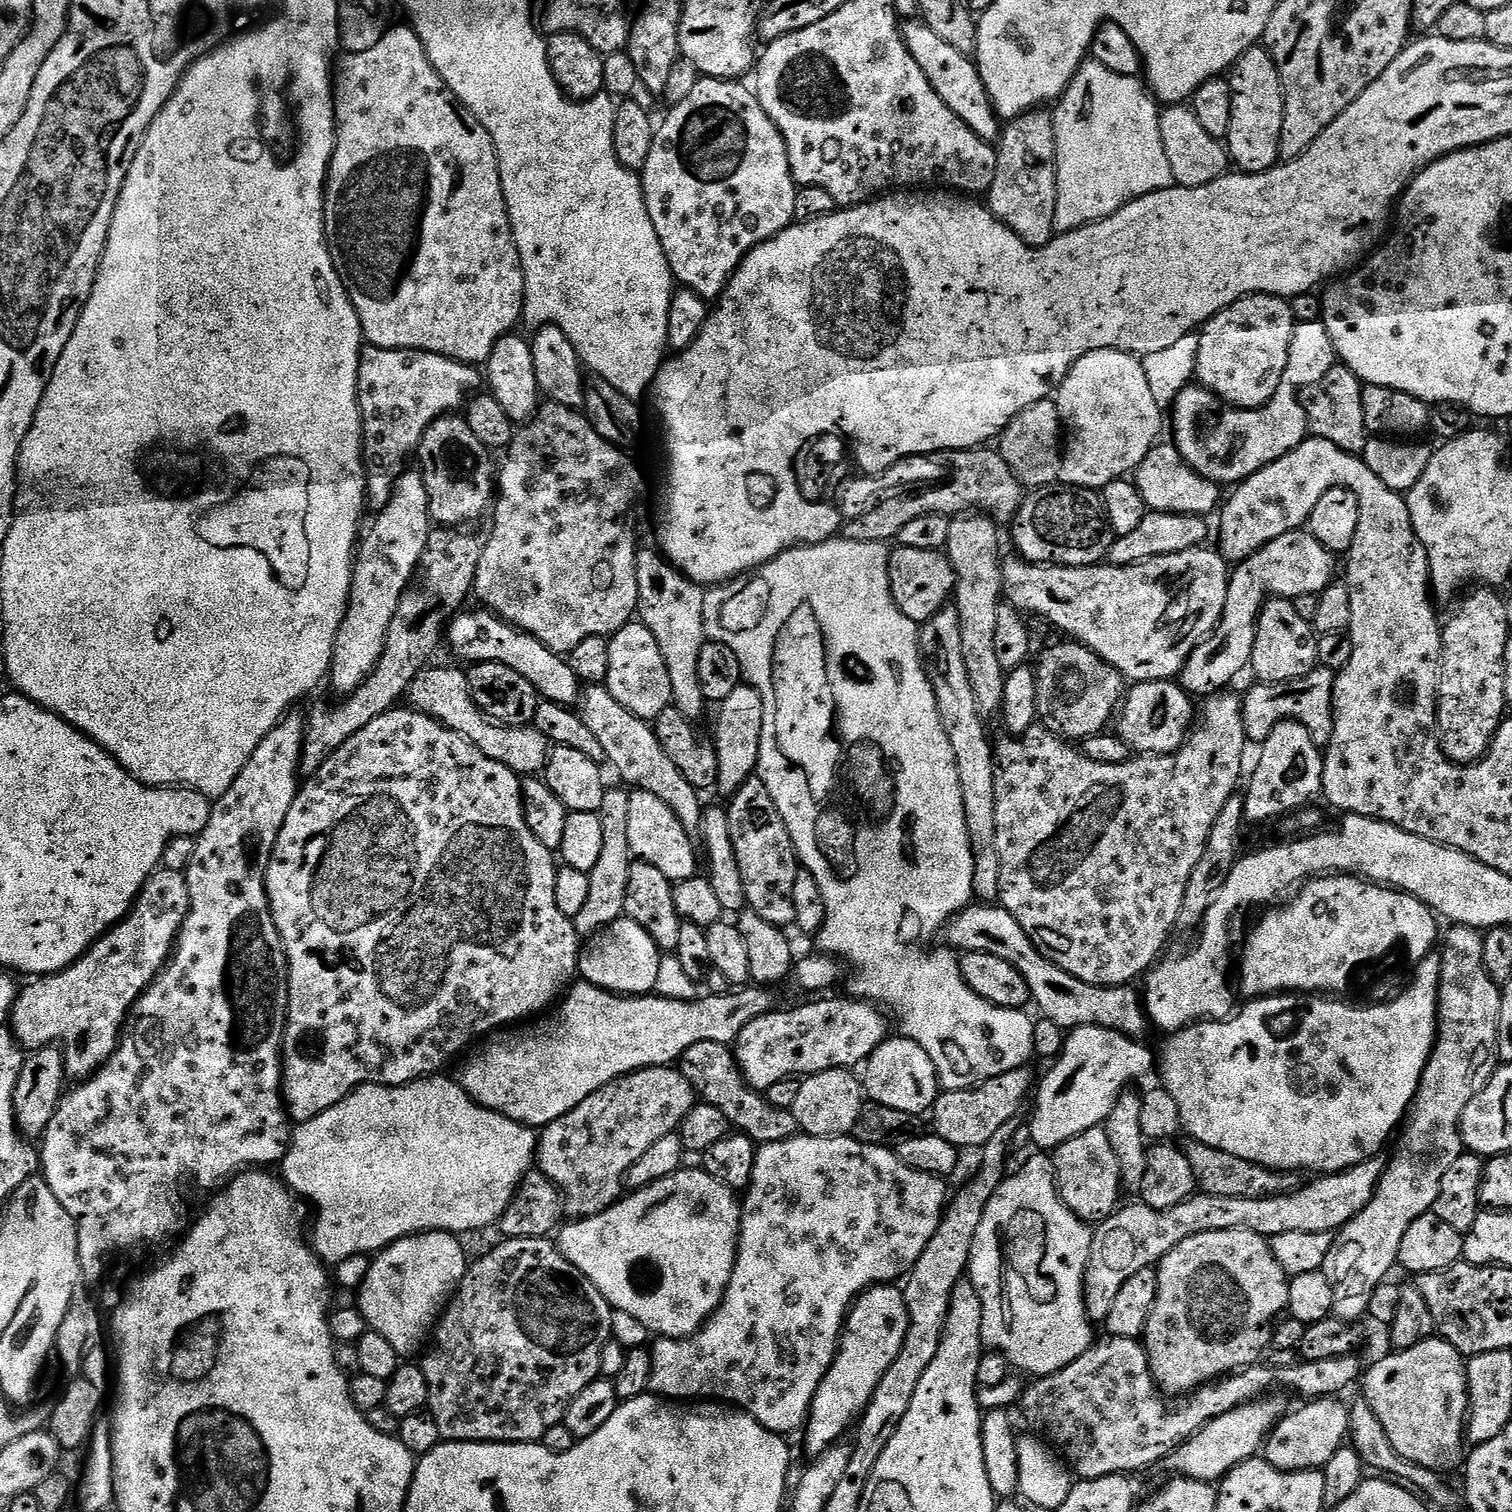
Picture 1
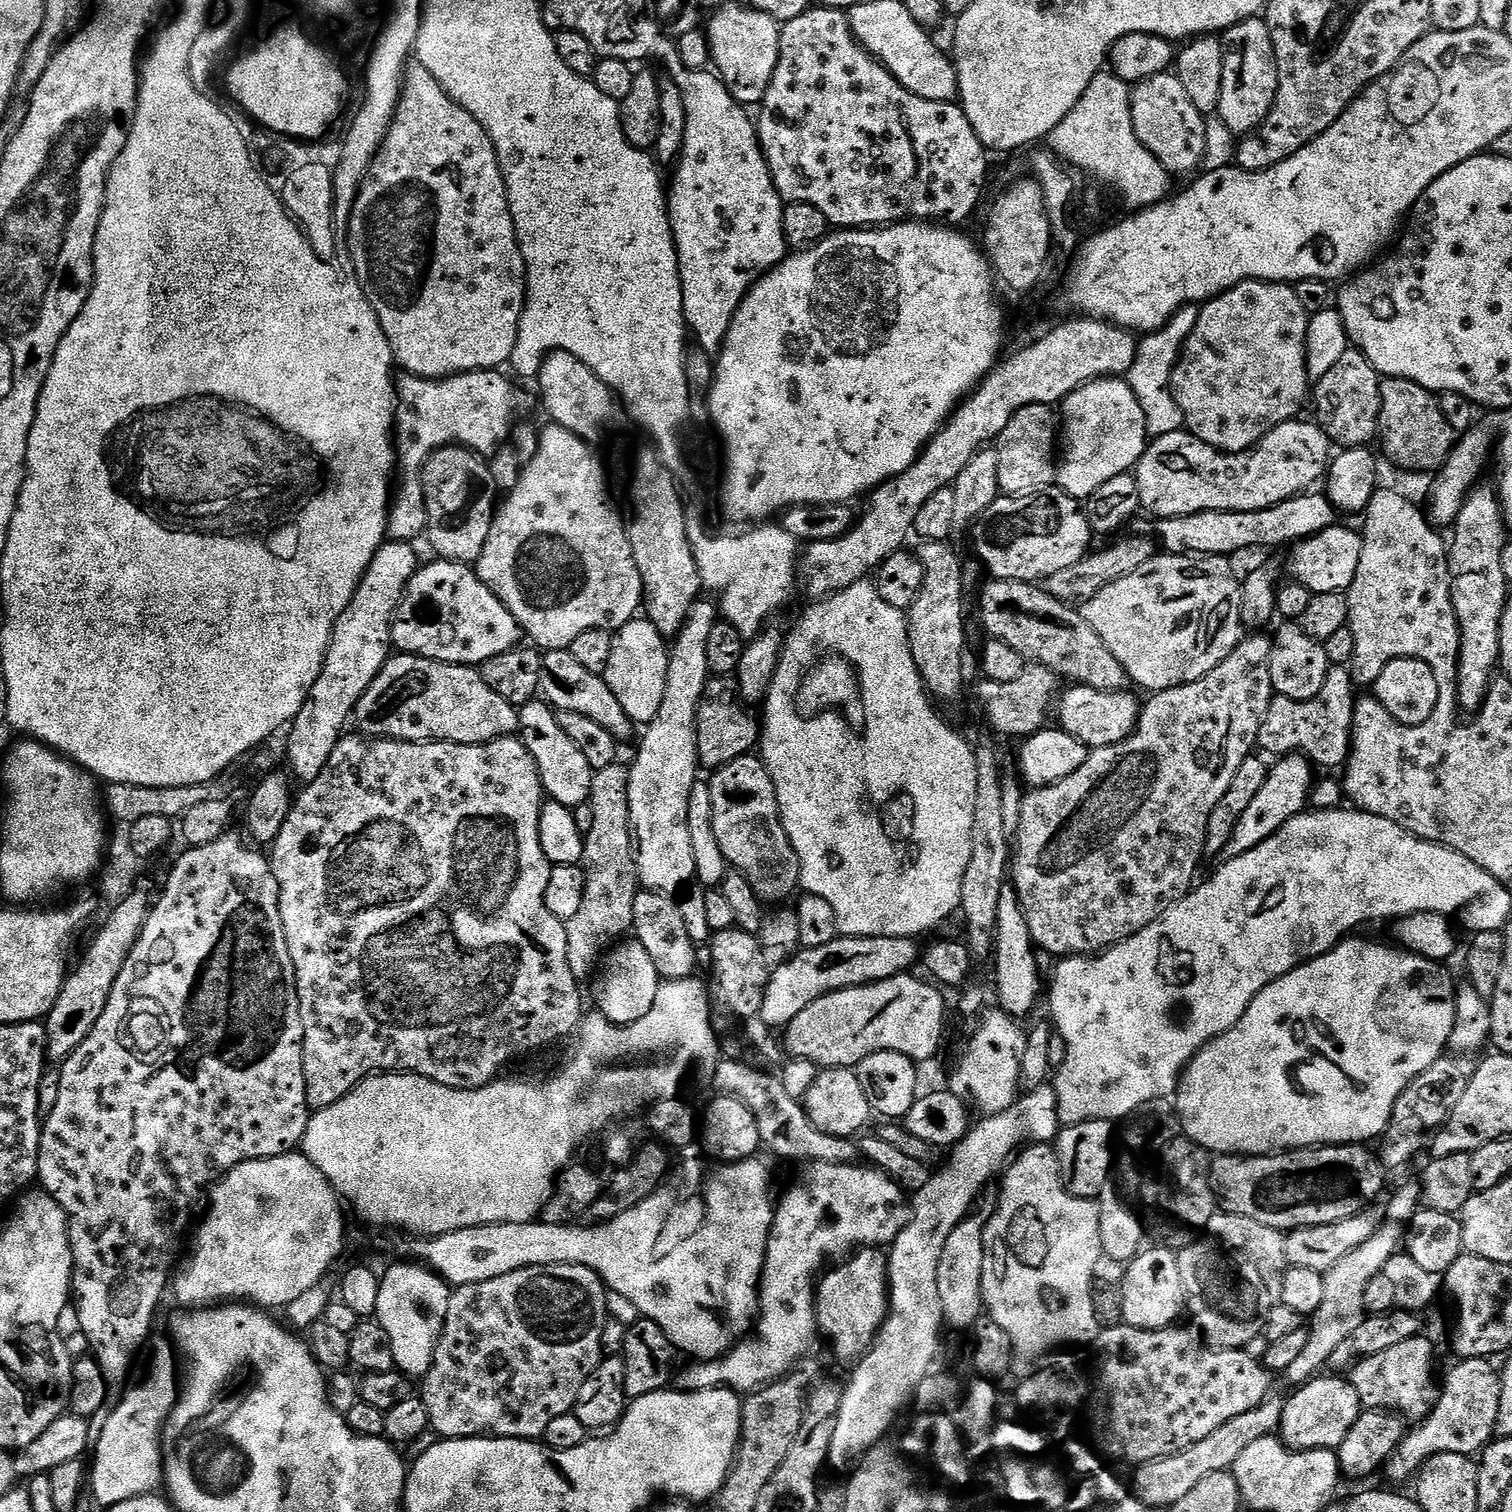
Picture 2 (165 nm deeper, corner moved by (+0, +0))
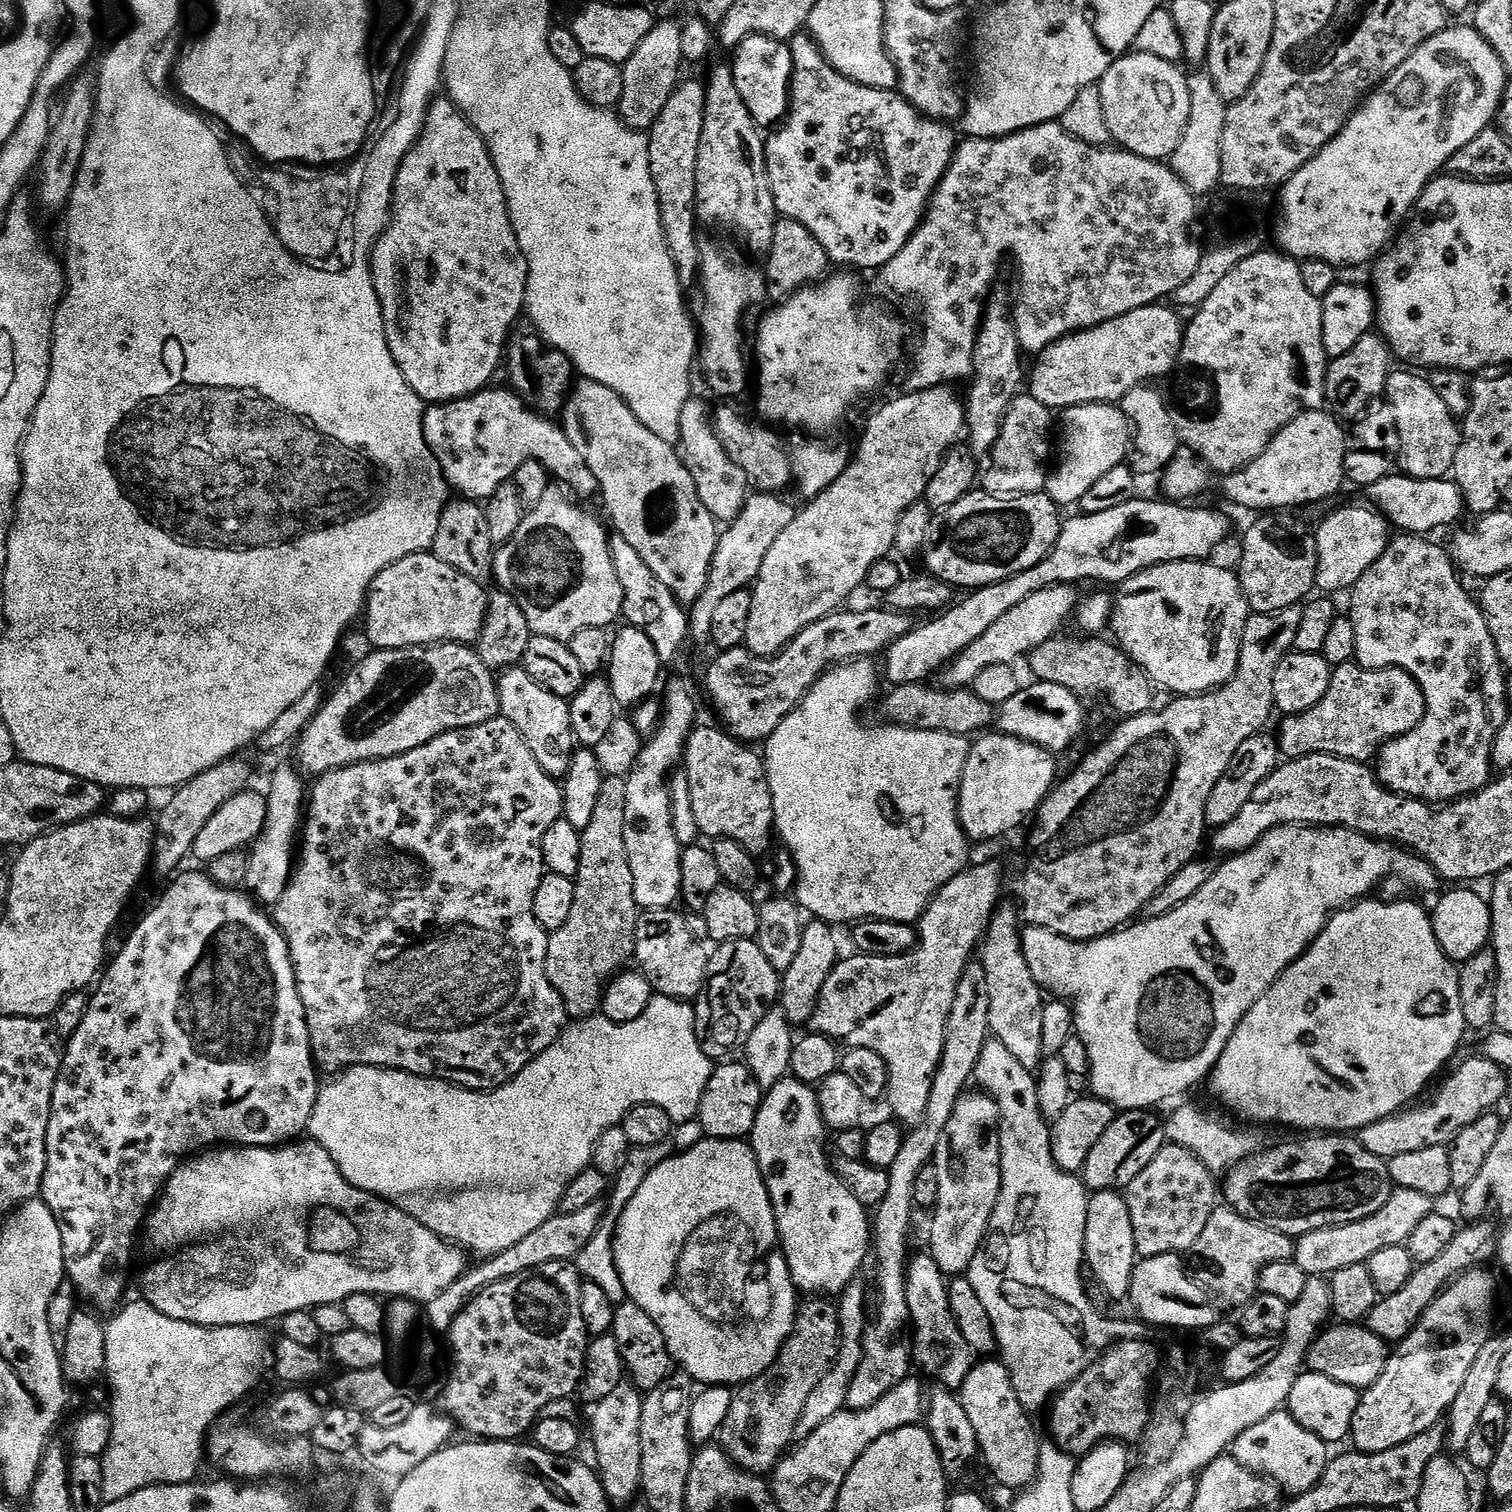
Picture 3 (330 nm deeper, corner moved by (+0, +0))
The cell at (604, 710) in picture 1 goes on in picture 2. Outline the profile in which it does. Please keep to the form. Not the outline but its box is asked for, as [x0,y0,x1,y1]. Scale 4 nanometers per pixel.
[540,650,633,738]

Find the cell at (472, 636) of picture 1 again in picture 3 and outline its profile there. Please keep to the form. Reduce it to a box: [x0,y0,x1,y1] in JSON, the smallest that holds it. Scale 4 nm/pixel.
[364,551,489,650]

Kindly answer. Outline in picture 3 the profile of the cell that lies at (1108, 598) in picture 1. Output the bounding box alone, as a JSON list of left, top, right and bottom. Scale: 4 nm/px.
[1110,560,1250,696]

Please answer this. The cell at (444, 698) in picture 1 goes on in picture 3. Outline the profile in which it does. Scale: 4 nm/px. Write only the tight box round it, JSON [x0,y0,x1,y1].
[295,643,500,778]

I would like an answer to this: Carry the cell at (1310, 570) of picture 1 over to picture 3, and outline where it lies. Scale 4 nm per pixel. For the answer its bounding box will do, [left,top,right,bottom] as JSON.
[1314,507,1390,592]

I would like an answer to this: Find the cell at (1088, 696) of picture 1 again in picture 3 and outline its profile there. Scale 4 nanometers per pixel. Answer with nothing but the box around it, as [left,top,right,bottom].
[879,683,994,737]

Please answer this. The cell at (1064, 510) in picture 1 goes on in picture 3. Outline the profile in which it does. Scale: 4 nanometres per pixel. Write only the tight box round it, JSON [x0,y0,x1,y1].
[922,490,1062,590]

